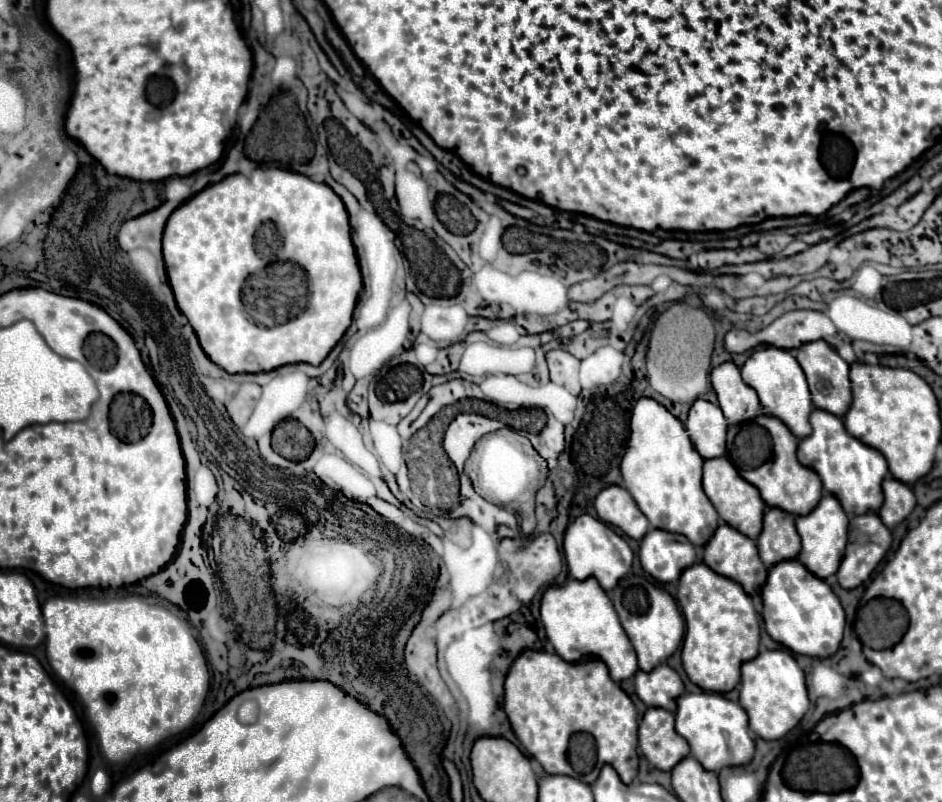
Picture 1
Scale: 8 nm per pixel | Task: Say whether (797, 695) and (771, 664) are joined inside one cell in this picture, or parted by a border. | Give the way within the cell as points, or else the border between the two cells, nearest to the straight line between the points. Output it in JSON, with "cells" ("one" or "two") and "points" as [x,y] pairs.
{"cells":"one","points":[[801,693]]}

